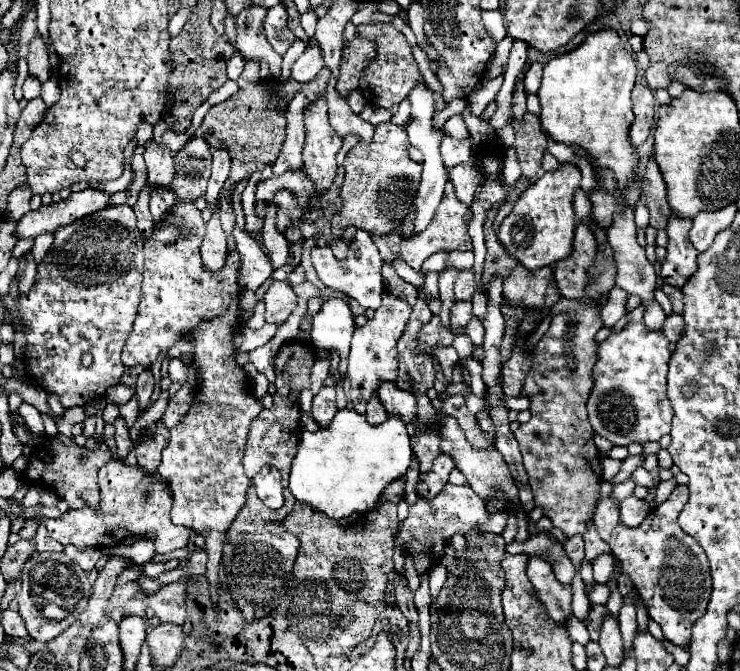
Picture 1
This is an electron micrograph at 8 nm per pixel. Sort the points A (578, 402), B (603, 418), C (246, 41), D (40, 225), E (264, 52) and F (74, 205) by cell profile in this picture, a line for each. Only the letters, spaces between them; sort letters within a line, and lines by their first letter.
A
B
C E
D F

